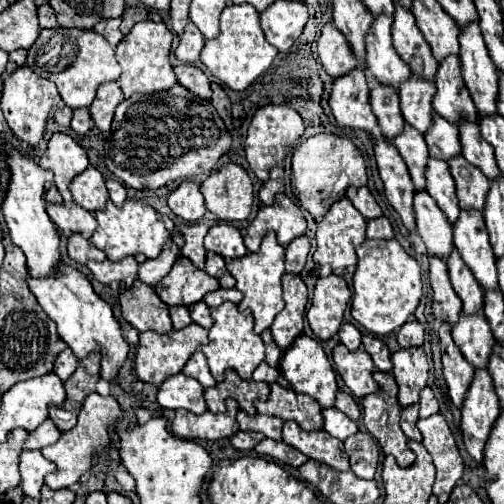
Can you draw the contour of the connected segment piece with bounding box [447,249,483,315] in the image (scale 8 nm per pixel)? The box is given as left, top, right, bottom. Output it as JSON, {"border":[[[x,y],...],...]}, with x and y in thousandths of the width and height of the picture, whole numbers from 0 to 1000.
{"border":[[[899,494],[895,510],[887,514],[887,530],[891,530],[895,565],[899,565],[903,581],[911,585],[911,593],[919,597],[919,621],[923,625],[954,621],[954,613],[958,613],[958,577],[950,573],[950,562],[931,542],[919,514],[911,510],[907,494]]]}

